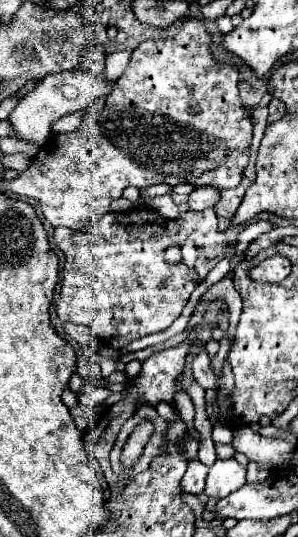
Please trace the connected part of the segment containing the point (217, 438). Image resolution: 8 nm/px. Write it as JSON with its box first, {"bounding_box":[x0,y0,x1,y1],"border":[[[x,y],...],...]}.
{"bounding_box":[213,422,233,442],"border":[[[217,422],[213,426],[213,442],[231,442],[231,440],[233,440],[233,430],[229,430],[227,426]]]}

